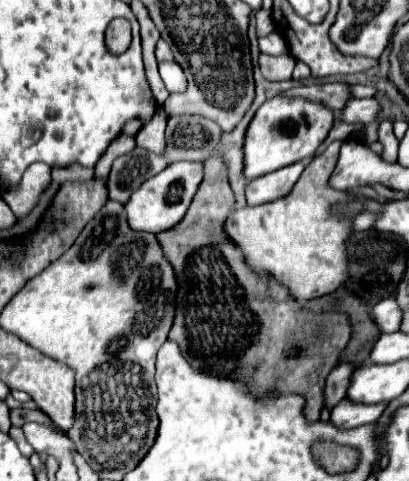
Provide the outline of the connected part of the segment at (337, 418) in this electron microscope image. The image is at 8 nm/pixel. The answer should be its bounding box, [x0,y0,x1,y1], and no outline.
[330,398,388,428]

